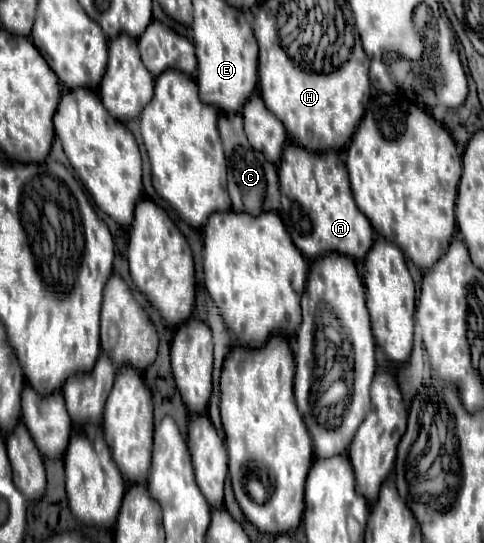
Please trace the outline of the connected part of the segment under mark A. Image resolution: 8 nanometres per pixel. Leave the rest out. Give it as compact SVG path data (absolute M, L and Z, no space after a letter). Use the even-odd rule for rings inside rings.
M288 143L278 163L278 177L282 219L292 241L306 255L306 259L316 259L328 251L348 255L356 261L366 257L372 247L374 231L372 225L368 225L368 217L356 209L348 171L342 167L342 161L334 149L326 149L324 153L308 153L308 149Z

